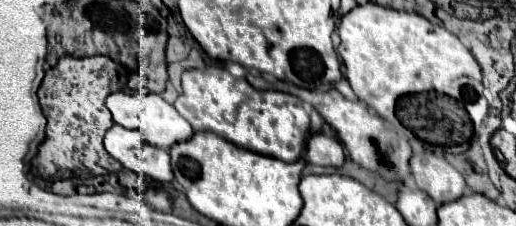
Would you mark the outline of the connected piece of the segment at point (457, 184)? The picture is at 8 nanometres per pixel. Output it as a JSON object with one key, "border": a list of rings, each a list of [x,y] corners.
{"border":[[[431,151],[411,157],[411,173],[417,181],[417,187],[431,195],[437,207],[463,197],[467,191],[463,175],[445,157],[439,157]]]}

